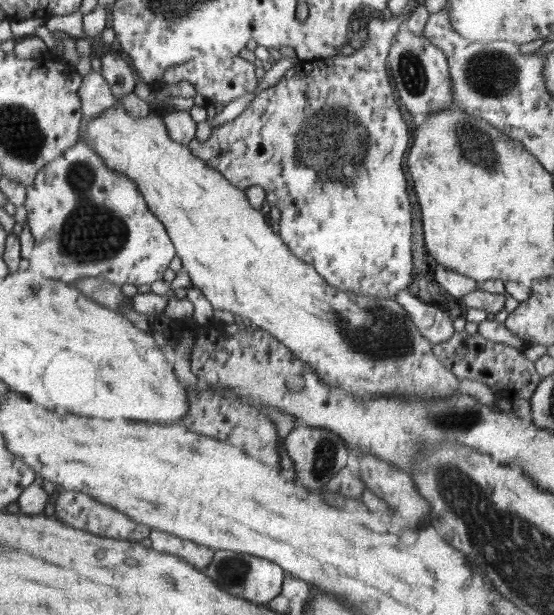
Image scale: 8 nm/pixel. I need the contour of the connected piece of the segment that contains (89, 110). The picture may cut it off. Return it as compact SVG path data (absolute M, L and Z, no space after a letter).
M93 70L85 76L84 84L80 85L79 96L83 123L89 123L116 105L111 85L105 80L104 74Z

